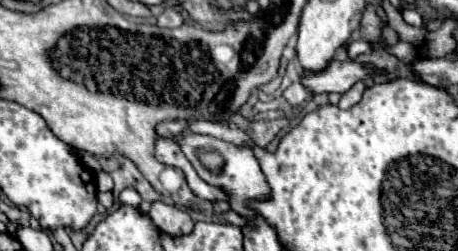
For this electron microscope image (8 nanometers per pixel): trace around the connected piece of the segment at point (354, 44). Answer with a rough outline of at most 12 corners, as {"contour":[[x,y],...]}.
{"contour":[[351,41],[349,57],[355,59],[361,53],[371,53],[371,43]]}

